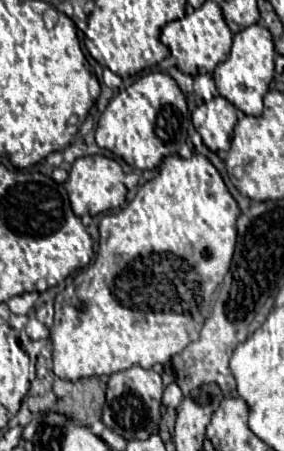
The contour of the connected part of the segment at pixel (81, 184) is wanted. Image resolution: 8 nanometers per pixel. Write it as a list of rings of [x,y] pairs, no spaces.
[[[87,155],[87,157],[77,159],[73,163],[73,167],[69,171],[69,179],[65,183],[71,209],[81,217],[85,214],[99,215],[99,213],[102,214],[105,211],[121,207],[125,203],[125,195],[127,195],[127,189],[123,185],[123,177],[125,177],[125,173],[123,173],[121,165],[111,157]]]

